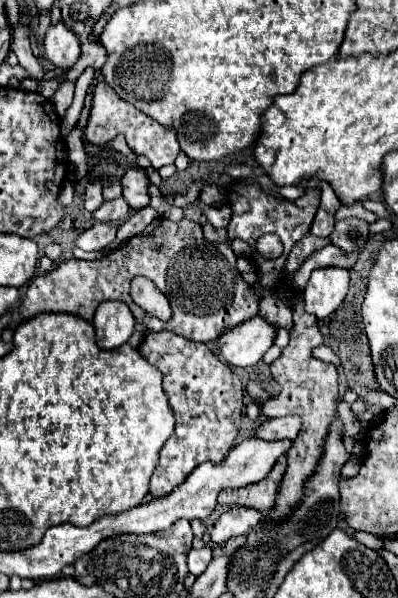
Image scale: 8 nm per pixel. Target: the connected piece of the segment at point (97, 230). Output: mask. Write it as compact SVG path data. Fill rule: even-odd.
M94 224L92 228L88 228L82 236L78 236L76 240L76 246L82 248L82 250L104 250L108 248L110 244L114 244L116 240L116 226L114 224Z

